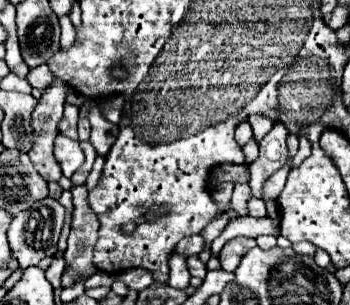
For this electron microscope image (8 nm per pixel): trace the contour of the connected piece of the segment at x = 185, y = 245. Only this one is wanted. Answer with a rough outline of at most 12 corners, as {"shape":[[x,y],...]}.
{"shape":[[183,238],[175,254],[185,258],[203,250],[203,238]]}

